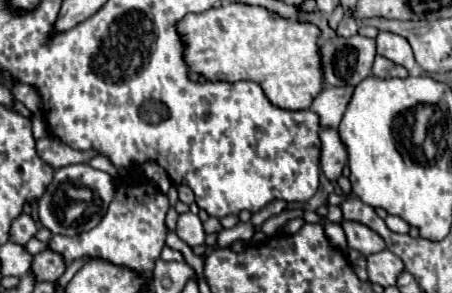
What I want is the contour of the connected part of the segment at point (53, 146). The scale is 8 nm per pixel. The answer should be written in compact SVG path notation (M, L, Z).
M41 138L37 140L35 150L39 152L39 158L47 164L51 164L51 168L63 168L67 164L79 164L79 162L89 162L93 156L97 156L95 150L91 152L77 152L69 146L65 146L59 138Z

